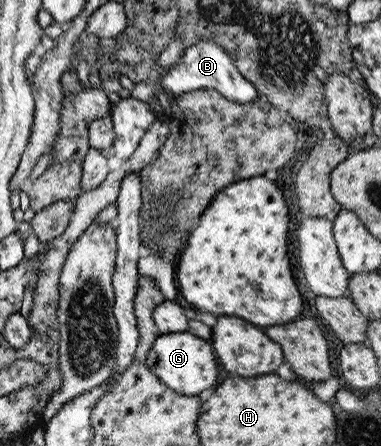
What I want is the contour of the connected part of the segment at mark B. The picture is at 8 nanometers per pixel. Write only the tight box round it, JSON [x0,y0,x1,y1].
[159,39,259,105]

